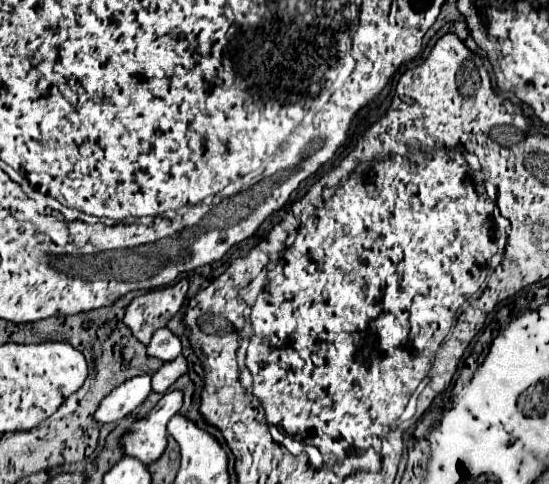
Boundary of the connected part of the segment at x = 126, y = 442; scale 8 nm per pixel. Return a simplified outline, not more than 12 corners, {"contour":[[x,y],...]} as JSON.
{"contour":[[181,390],[167,392],[123,436],[125,454],[145,466],[167,446],[167,422],[181,410]]}

